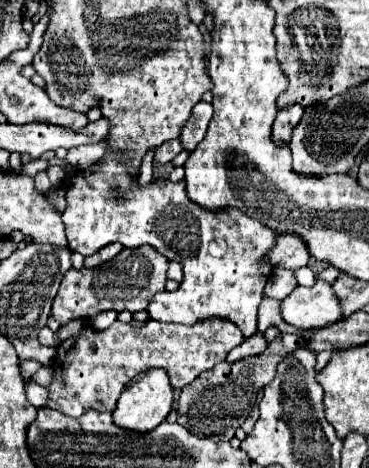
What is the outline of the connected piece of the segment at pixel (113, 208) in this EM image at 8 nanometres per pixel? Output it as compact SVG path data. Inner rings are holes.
M105 156L99 160L93 170L83 170L73 174L73 182L67 180L67 208L63 212L63 220L67 226L67 240L73 252L83 256L91 256L107 244L119 242L125 248L139 248L143 244L153 246L167 260L177 260L183 266L185 278L177 290L164 291L153 296L149 304L149 316L159 322L177 322L177 324L195 324L207 318L225 318L239 326L245 338L257 334L257 308L261 304L263 288L273 272L269 264L263 264L265 252L275 244L275 234L269 232L257 220L249 220L243 212L205 212L205 208L197 208L185 196L185 182L159 180L149 186L141 186L131 180L127 174L127 162L119 156Z

